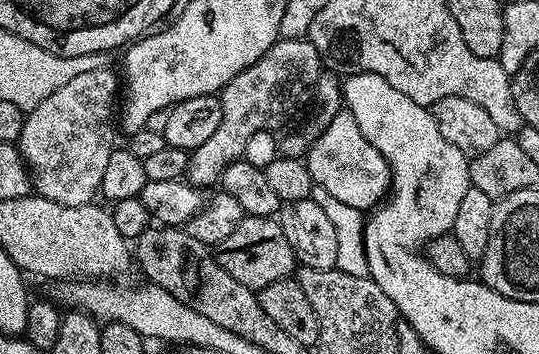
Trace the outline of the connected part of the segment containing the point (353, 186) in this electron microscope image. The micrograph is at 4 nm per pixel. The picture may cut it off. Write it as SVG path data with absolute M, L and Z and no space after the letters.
M346 108L338 110L332 122L316 136L307 150L305 161L316 186L364 212L379 206L391 189L390 166L385 156L365 138L357 120Z

